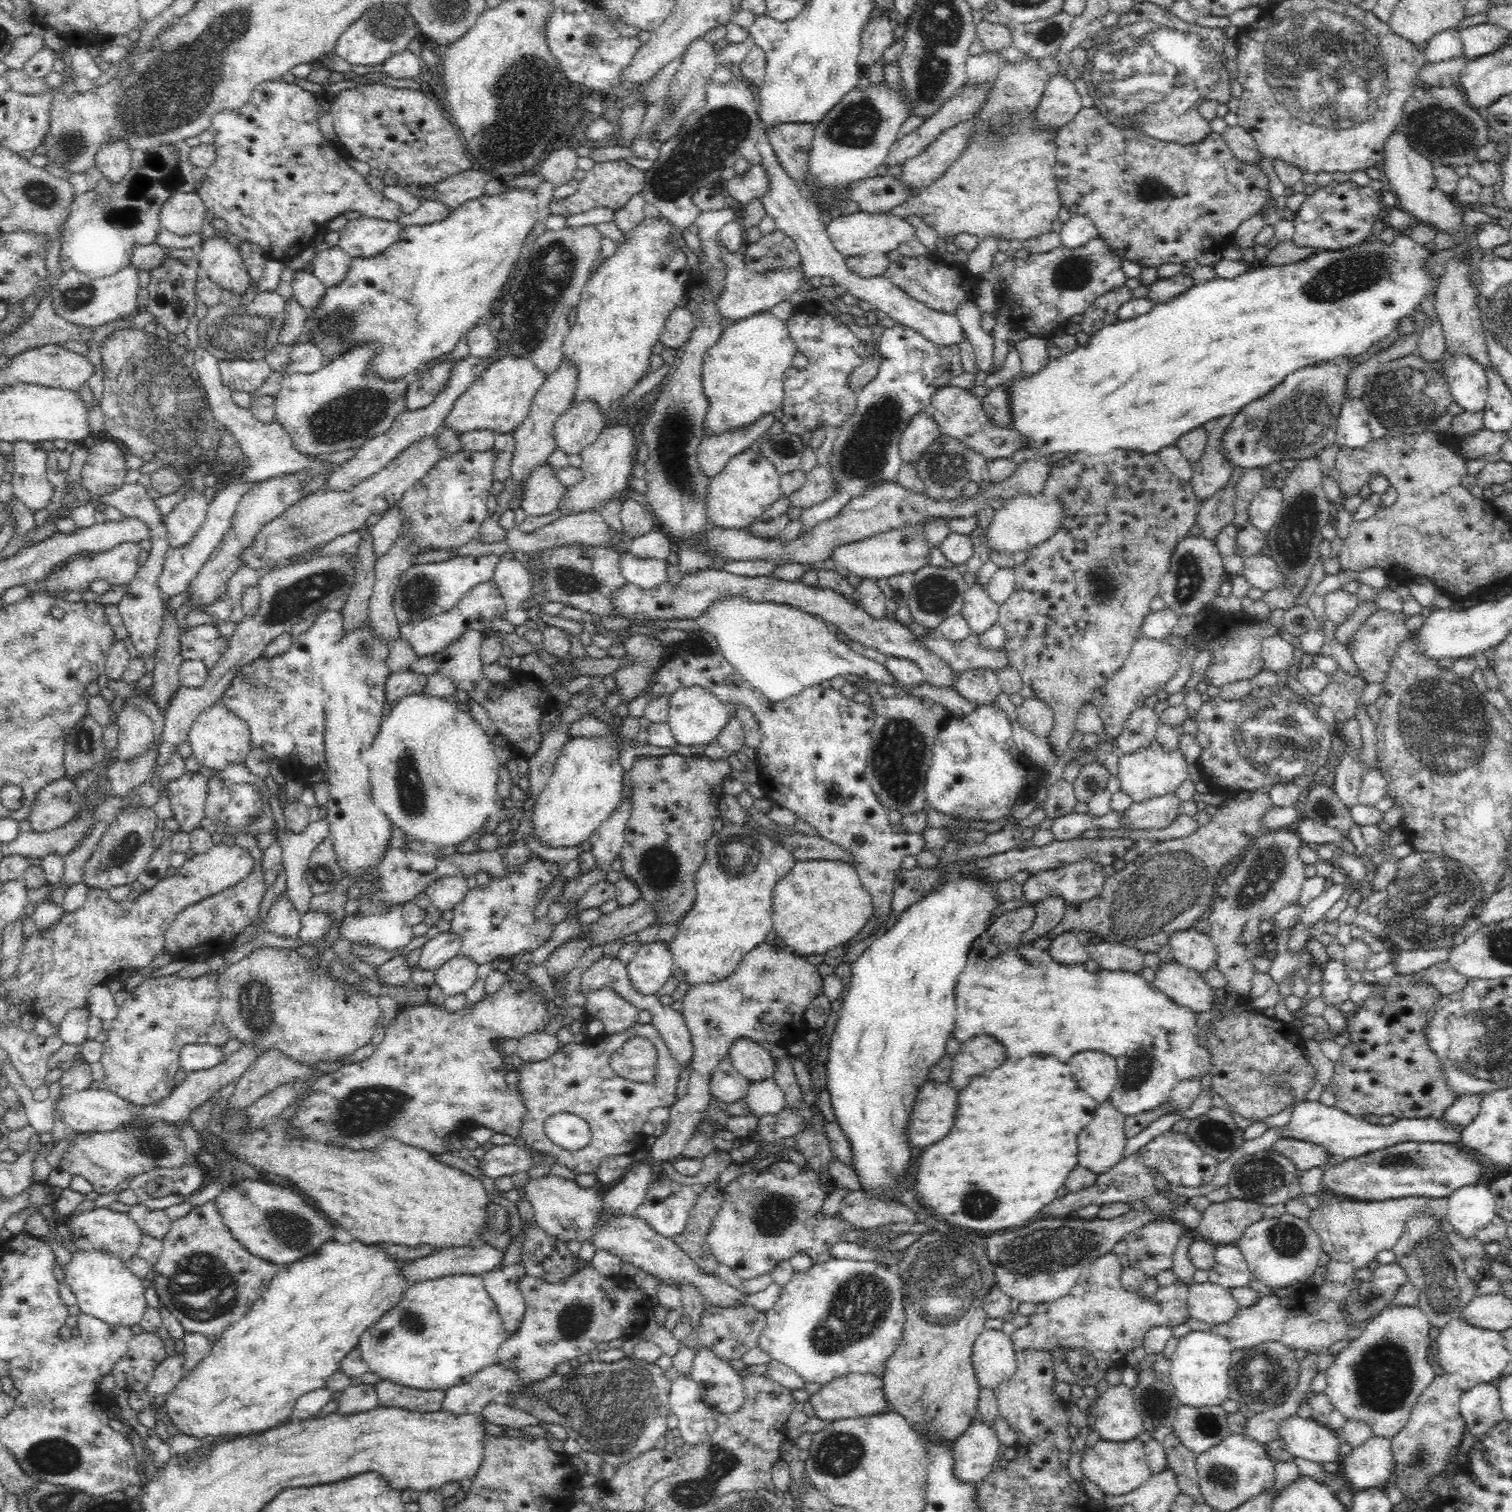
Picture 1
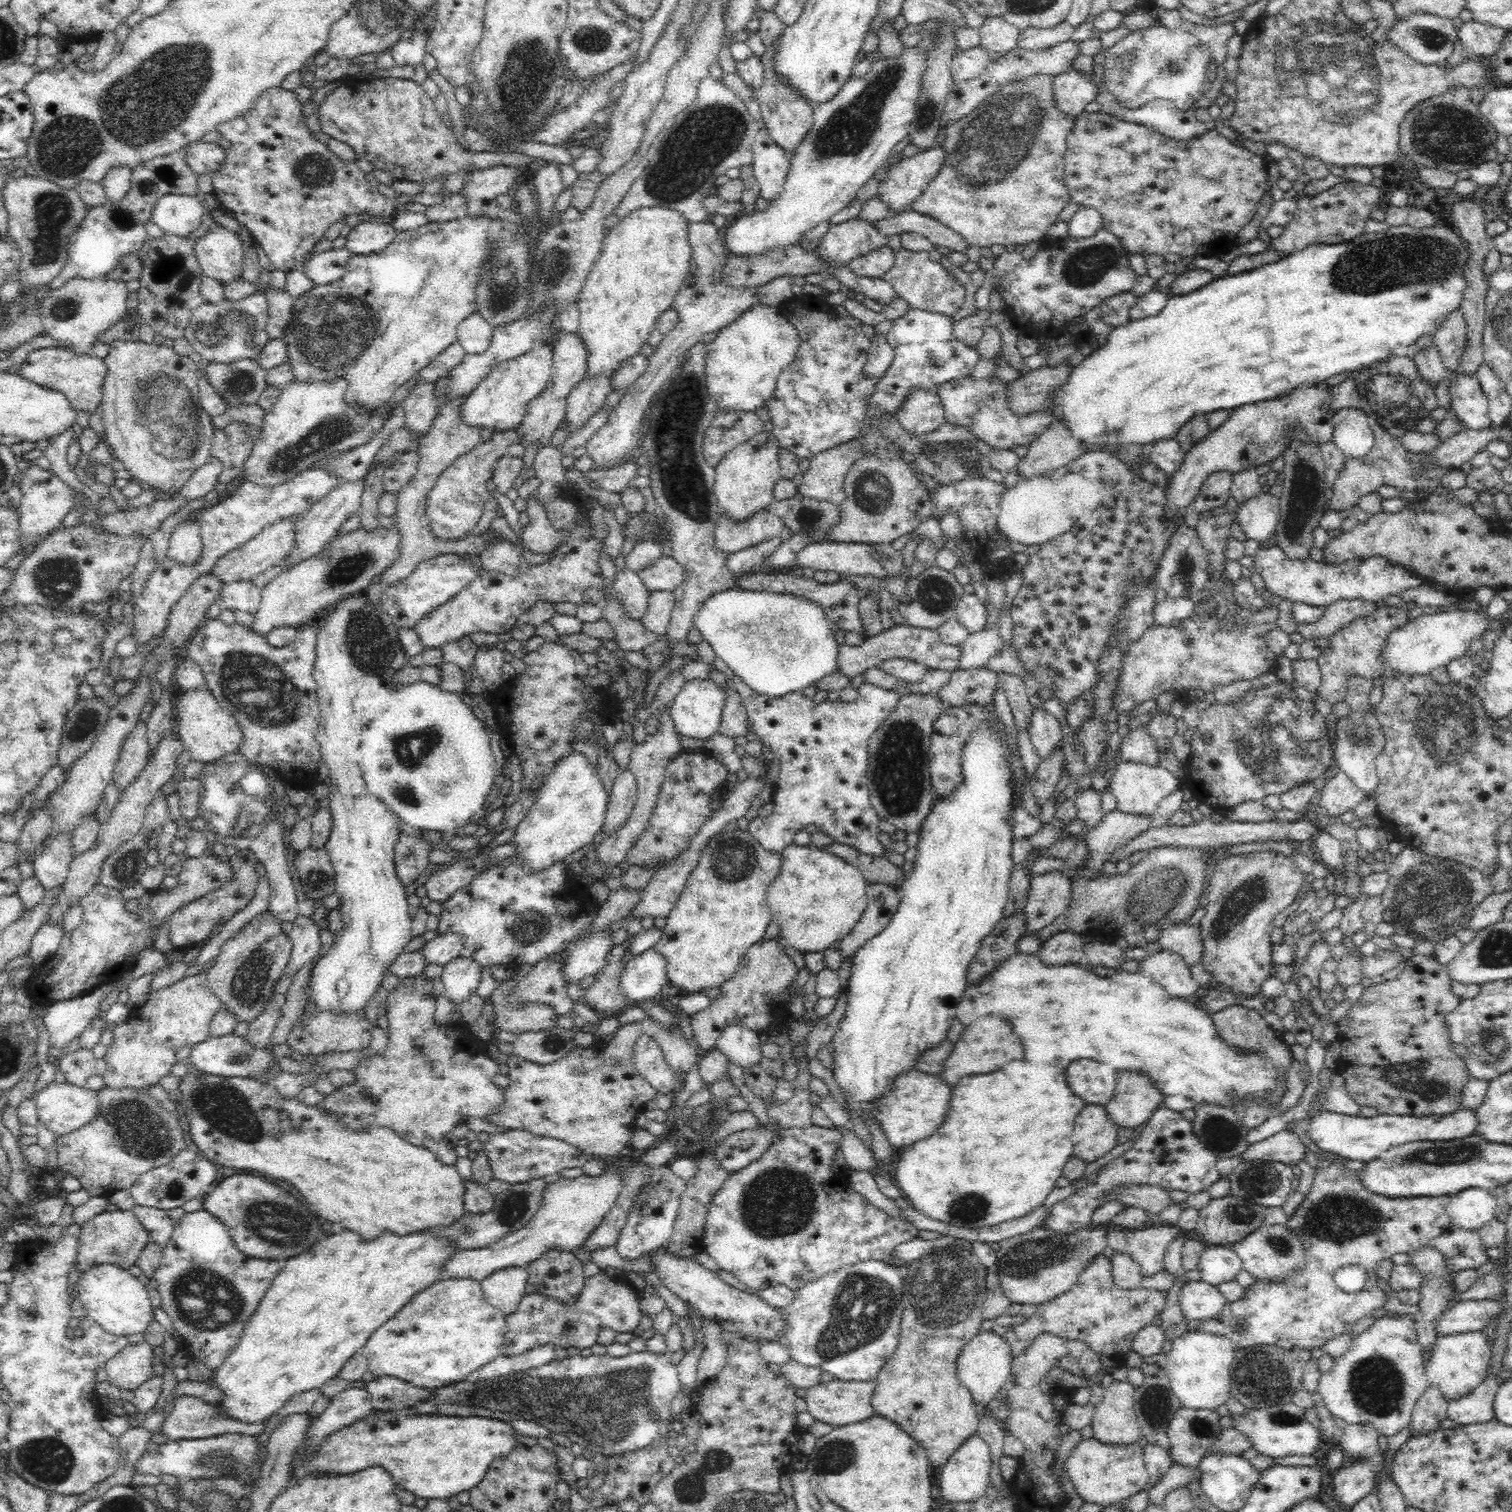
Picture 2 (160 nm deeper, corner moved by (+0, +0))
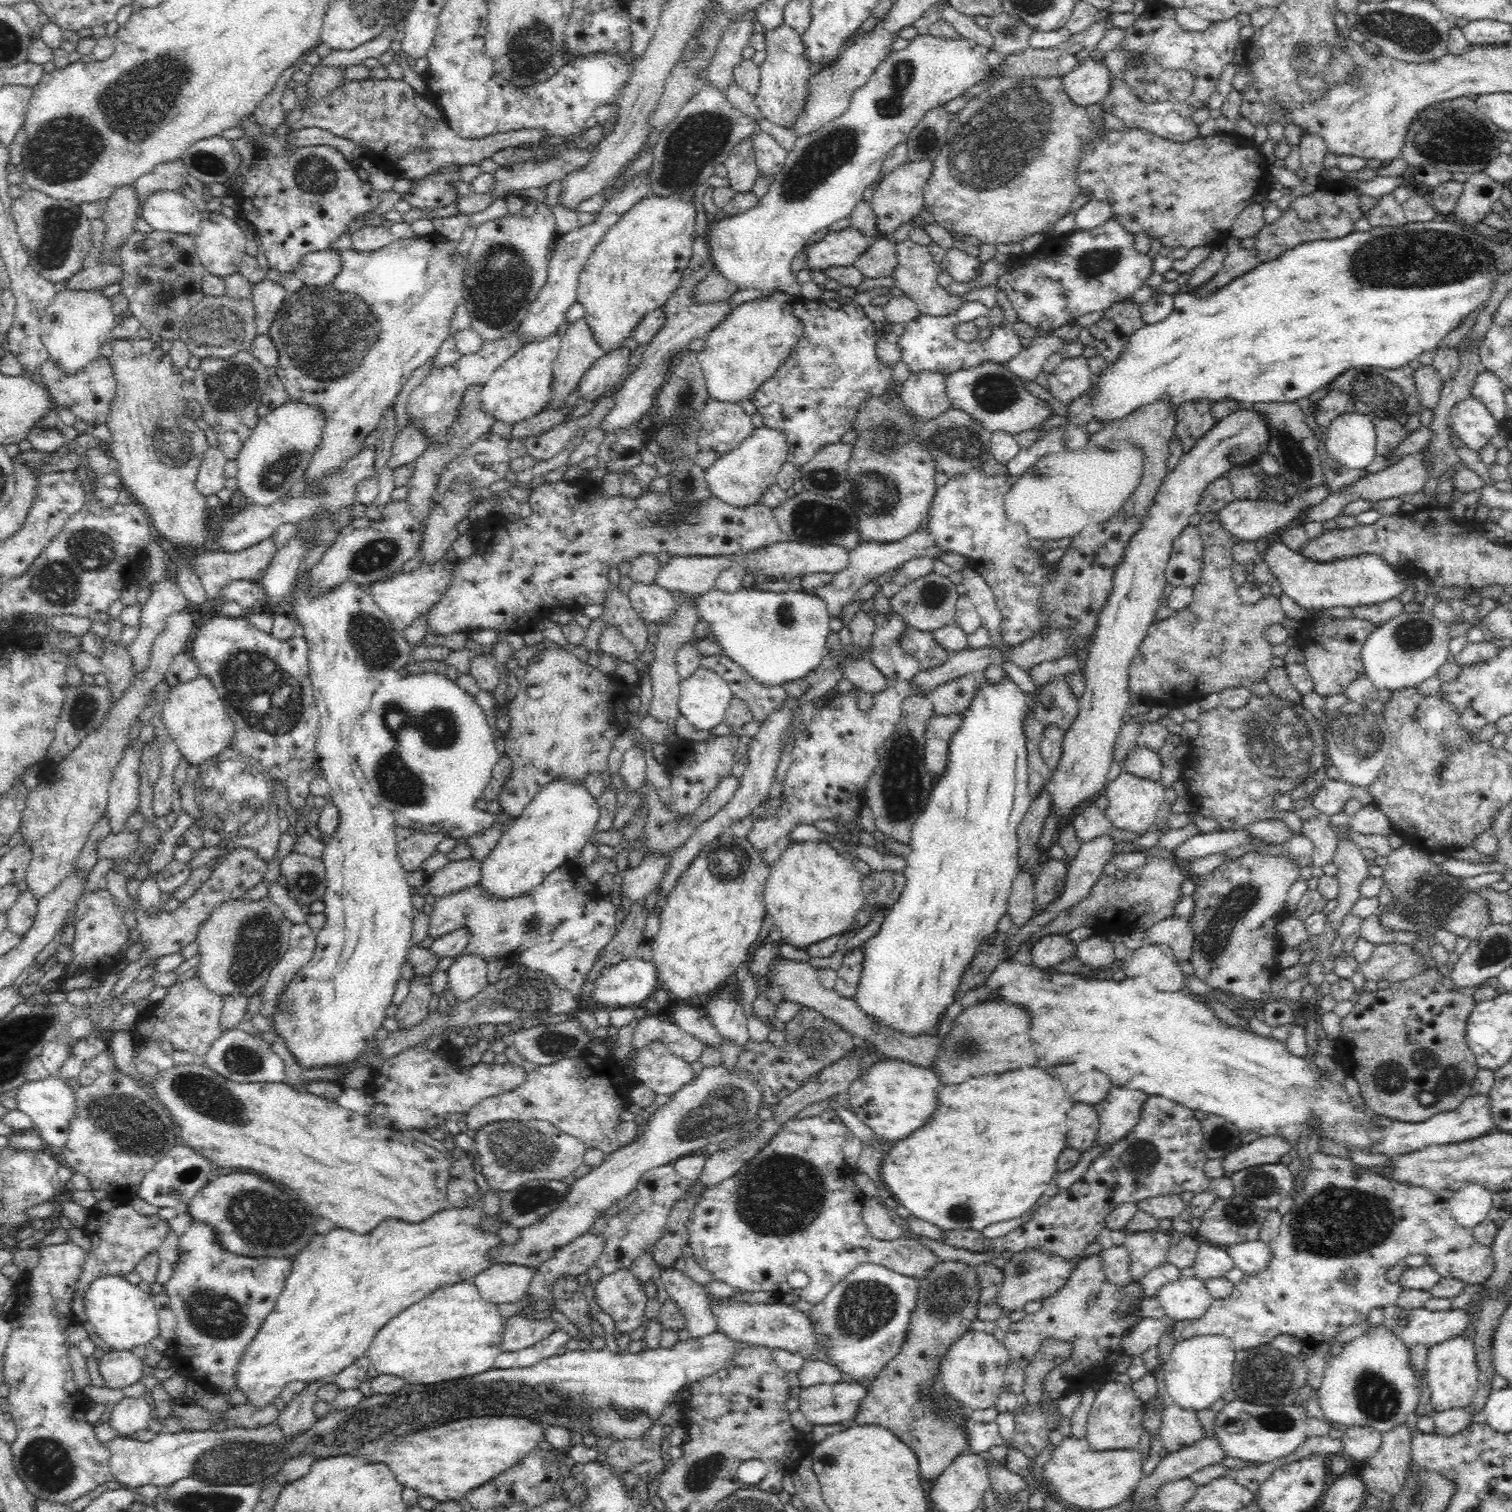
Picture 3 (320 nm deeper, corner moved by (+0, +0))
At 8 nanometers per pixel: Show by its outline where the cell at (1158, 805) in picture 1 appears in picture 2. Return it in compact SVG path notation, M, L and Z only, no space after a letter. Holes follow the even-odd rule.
M1118 809L1106 813L1102 822L1090 829L1084 838L1087 859L1080 870L1102 874L1104 863L1110 861L1110 854L1148 830L1152 817L1152 814L1124 814Z

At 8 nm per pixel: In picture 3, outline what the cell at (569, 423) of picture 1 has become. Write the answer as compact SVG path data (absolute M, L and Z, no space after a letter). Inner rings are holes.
M622 346L597 358L580 380L579 402L609 395L609 390L618 384L620 376L628 370L630 353L630 348Z

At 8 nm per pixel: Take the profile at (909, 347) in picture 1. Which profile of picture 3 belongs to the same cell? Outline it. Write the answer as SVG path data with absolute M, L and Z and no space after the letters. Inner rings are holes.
M968 301L948 316L918 315L912 322L905 325L904 332L899 336L899 343L902 360L908 364L912 373L922 371L940 371L940 373L953 373L960 369L969 369L977 364L990 361L1004 363L1014 358L1023 349L1019 342L1018 332L1011 330L1011 327L1002 326L998 334L992 334L988 339L980 342L967 343L960 340L954 334L954 327L957 324L973 321L978 316L987 316L990 309L979 301Z

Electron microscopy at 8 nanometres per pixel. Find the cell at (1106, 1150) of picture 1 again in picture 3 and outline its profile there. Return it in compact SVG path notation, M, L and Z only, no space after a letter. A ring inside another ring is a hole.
M1074 1104L1066 1112L1066 1126L1068 1126L1066 1146L1076 1148L1080 1152L1094 1147L1100 1124L1096 1110L1092 1105Z

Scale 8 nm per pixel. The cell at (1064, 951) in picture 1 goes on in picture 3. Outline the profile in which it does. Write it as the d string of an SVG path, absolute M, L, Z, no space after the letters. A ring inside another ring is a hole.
M1058 934L1043 936L1030 947L1032 963L1041 970L1074 957L1077 949L1077 946L1068 939L1067 935Z

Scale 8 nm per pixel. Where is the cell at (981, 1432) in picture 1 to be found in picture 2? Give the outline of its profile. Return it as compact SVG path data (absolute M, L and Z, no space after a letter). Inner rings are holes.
M974 1434L952 1454L940 1469L938 1494L944 1502L974 1502L989 1486L990 1451L985 1440Z

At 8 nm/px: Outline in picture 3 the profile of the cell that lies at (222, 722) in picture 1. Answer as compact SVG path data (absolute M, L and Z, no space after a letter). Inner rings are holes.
M198 674L192 680L170 687L160 714L168 735L190 765L204 767L222 750L231 746L236 734L236 727L226 713L216 687L204 675Z

